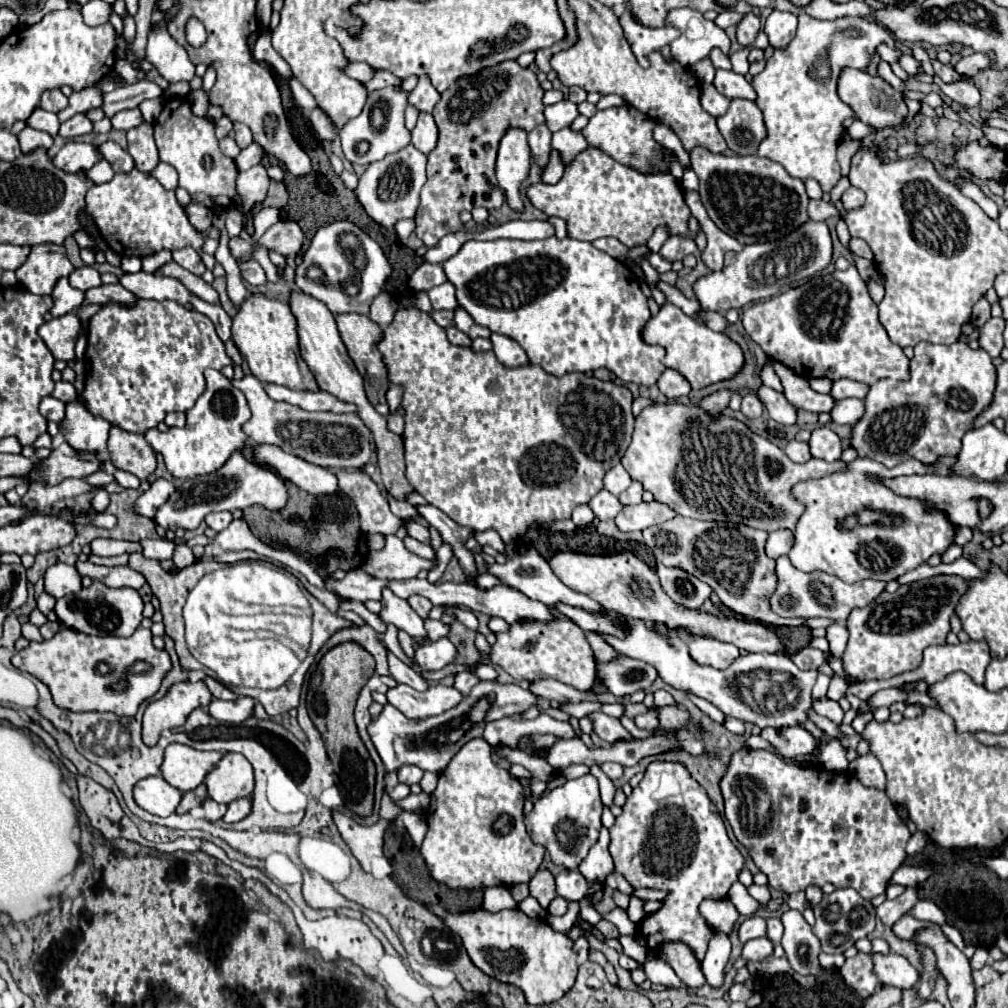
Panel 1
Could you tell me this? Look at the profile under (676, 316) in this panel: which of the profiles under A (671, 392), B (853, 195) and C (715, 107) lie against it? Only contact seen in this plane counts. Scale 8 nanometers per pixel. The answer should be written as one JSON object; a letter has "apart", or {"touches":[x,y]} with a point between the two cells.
{"A":{"touches":[681,375]},"B":"apart","C":"apart"}

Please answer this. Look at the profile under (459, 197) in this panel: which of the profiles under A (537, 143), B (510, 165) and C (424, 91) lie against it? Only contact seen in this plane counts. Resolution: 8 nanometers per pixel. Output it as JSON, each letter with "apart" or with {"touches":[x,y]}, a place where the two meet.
{"A":{"touches":[536,126]},"B":{"touches":[497,155]},"C":{"touches":[435,103]}}

